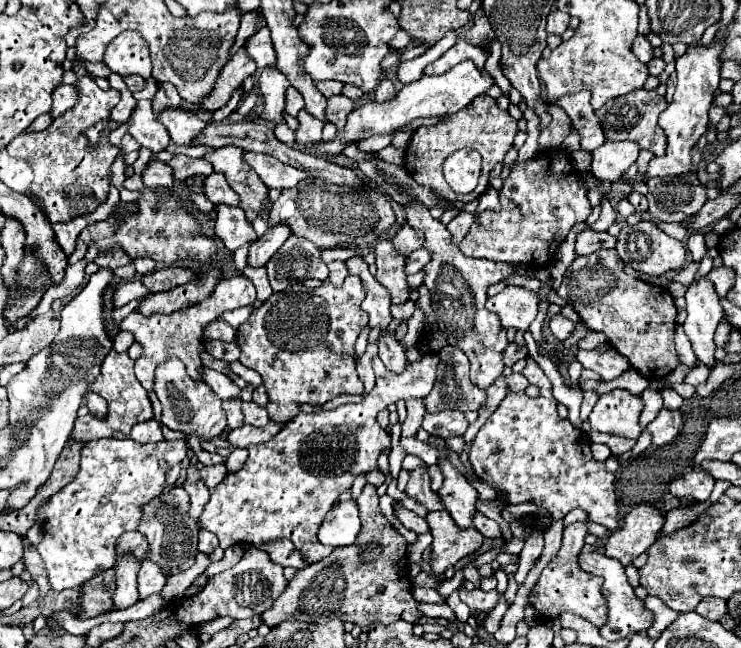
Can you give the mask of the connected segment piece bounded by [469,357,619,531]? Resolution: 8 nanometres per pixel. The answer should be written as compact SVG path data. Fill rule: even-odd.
M529 357L527 367L523 369L523 375L527 375L529 383L537 385L541 393L539 393L539 397L531 399L523 391L519 391L519 393L509 393L501 401L497 411L481 427L481 431L477 433L477 437L471 445L469 461L473 465L475 475L481 481L485 481L489 487L493 487L495 493L503 493L505 501L509 505L519 505L519 503L527 503L527 501L535 503L547 511L551 521L561 521L569 511L581 507L583 511L587 511L589 521L599 523L599 525L607 527L609 531L615 531L619 527L619 517L617 517L619 505L617 505L617 497L613 491L615 475L605 469L605 463L599 463L593 459L591 449L589 449L589 445L591 445L589 435L585 431L581 431L579 427L571 425L569 419L561 419L557 415L557 401L551 395L551 381L545 377L543 369L539 367L539 363L533 357Z

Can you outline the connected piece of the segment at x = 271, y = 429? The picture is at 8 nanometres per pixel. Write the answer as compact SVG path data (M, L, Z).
M269 421L265 427L249 427L249 425L243 425L239 429L233 429L229 435L227 435L227 441L231 447L249 447L249 445L257 445L257 443L265 443L269 441L279 429L283 427L283 423L273 423Z

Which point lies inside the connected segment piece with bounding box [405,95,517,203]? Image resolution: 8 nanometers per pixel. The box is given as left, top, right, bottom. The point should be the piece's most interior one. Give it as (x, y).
(483, 126)

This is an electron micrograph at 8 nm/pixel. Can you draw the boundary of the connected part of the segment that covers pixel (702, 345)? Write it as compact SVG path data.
M699 279L691 283L685 299L687 299L687 319L683 323L683 329L689 341L693 343L699 363L713 369L715 367L713 335L715 335L717 323L723 319L719 297L711 281Z

